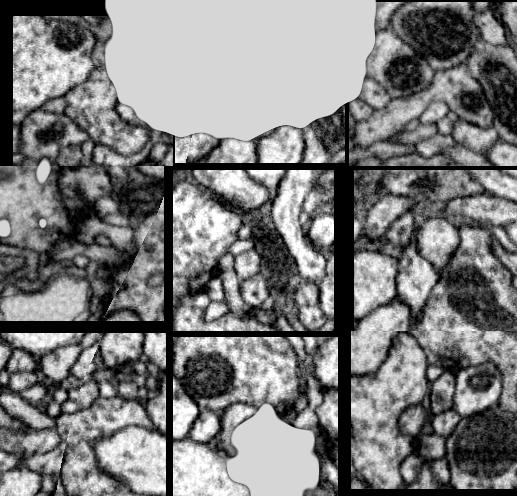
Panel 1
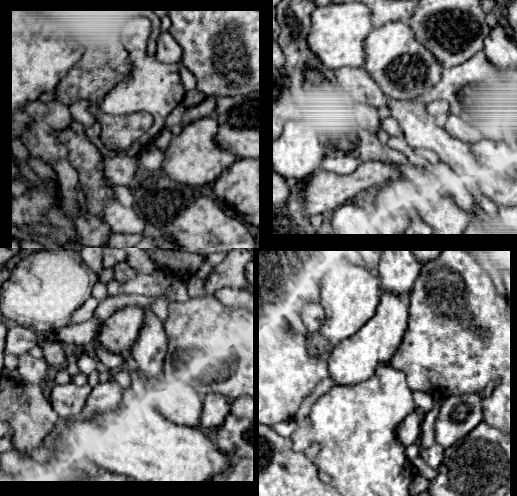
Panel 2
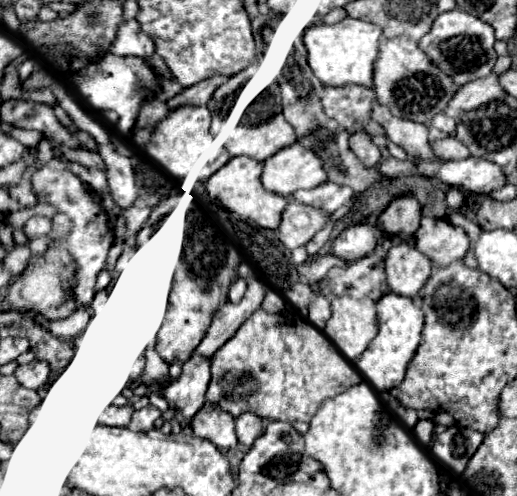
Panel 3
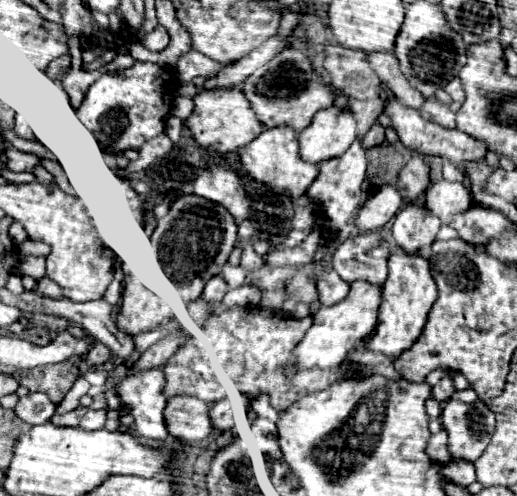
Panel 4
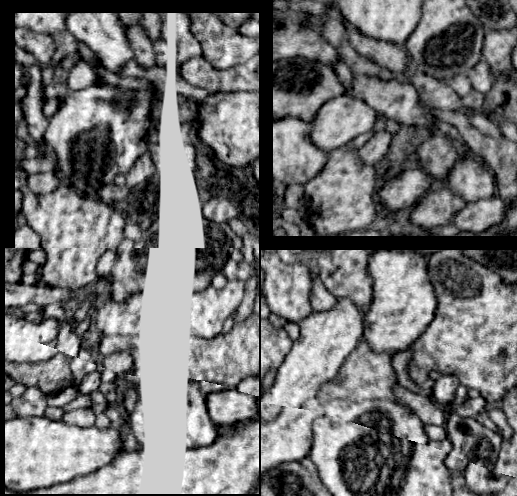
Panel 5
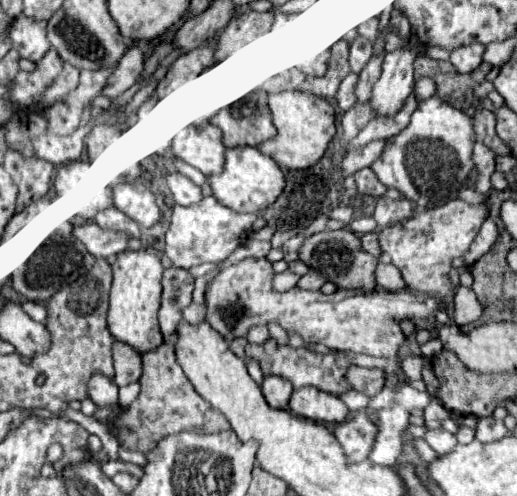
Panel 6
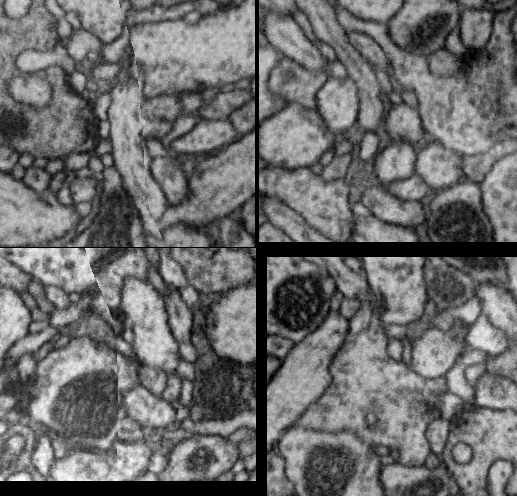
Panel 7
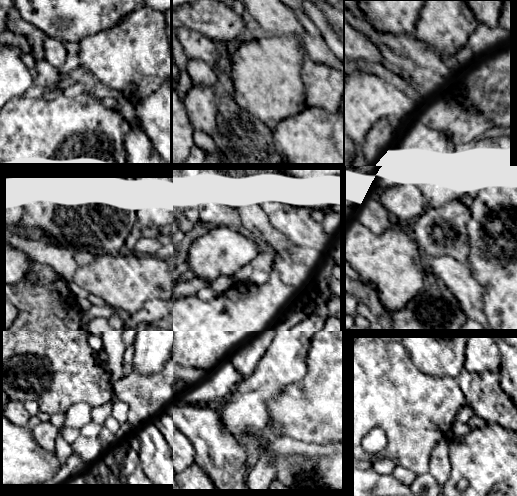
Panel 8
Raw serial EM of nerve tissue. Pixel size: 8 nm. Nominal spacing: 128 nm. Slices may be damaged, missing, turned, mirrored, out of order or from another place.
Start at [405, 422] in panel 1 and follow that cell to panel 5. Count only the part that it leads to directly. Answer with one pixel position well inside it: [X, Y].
[446, 389]

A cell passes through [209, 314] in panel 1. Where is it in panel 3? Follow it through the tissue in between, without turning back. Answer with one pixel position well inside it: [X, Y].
[272, 302]

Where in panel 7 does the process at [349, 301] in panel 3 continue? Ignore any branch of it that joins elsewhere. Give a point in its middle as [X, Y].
[222, 184]

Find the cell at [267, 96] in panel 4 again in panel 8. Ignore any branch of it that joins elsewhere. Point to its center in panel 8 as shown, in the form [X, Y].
[321, 93]

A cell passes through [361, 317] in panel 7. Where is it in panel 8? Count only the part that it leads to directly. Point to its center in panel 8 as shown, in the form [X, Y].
[334, 329]

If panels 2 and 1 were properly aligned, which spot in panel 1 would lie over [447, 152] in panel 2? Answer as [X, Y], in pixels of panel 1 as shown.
[446, 150]

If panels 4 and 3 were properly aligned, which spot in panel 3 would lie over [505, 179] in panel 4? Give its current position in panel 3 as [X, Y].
[506, 200]

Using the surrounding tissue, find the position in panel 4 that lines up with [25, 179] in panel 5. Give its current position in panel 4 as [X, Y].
[11, 180]

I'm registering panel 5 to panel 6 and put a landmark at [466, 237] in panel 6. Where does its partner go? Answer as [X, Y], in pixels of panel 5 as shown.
[50, 240]

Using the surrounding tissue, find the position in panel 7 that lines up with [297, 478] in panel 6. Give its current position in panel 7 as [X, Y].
[218, 212]

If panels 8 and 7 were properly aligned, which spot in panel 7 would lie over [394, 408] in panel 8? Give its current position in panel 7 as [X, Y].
[398, 400]

